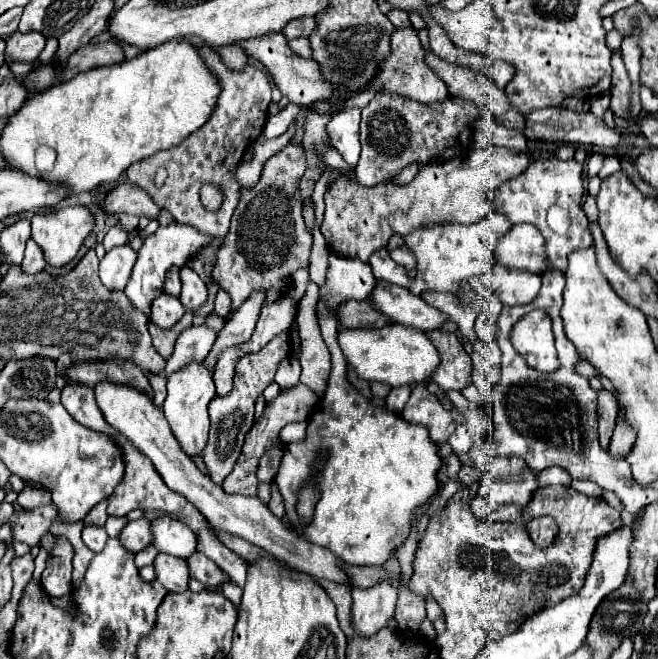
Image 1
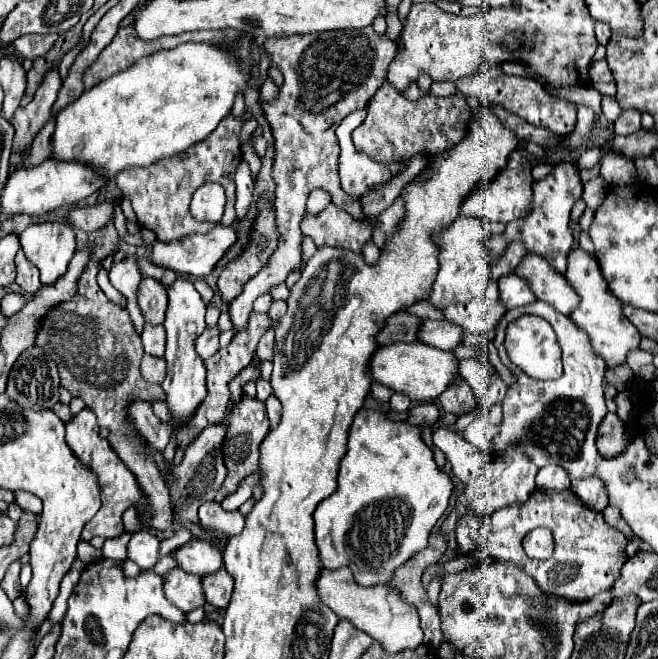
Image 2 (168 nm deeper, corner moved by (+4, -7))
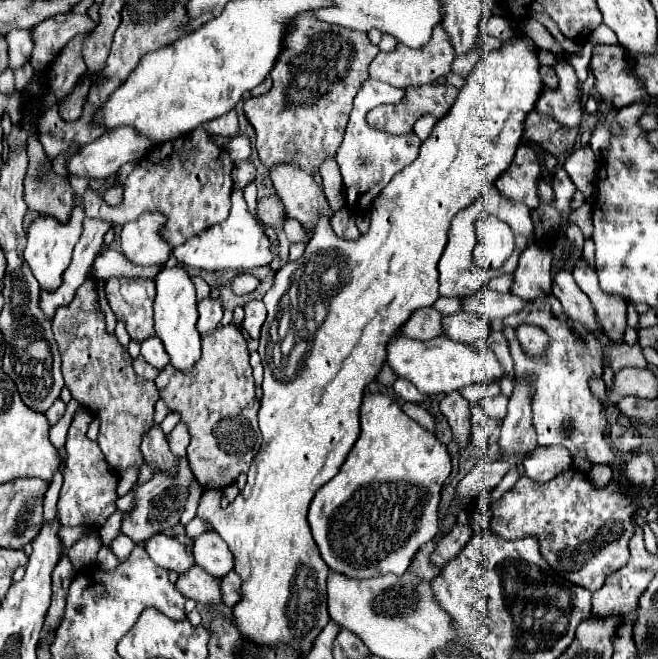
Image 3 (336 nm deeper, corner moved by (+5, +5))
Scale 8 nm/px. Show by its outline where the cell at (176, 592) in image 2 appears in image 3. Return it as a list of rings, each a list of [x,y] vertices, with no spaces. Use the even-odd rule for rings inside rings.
[[[197,565],[189,573],[179,577],[175,587],[187,599],[193,599],[201,605],[219,605],[221,603],[221,579],[211,577]]]

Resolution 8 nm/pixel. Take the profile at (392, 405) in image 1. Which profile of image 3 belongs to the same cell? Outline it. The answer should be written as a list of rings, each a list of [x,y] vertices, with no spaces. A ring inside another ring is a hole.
[[[399,377],[395,383],[393,383],[393,389],[395,389],[395,393],[397,393],[397,395],[399,395],[403,401],[411,401],[411,403],[423,403],[423,401],[427,401],[427,399],[429,399],[429,395],[419,393],[411,381],[401,379],[401,377]]]

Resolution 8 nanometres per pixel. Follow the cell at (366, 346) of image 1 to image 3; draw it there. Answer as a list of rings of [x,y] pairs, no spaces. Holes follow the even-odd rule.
[[[399,335],[389,345],[387,363],[393,365],[393,371],[399,377],[409,379],[421,393],[427,395],[447,395],[471,383],[481,383],[487,387],[491,383],[499,383],[505,377],[503,367],[497,361],[493,349],[483,347],[481,351],[475,345],[457,343],[445,335],[433,341],[413,341],[409,337]]]

